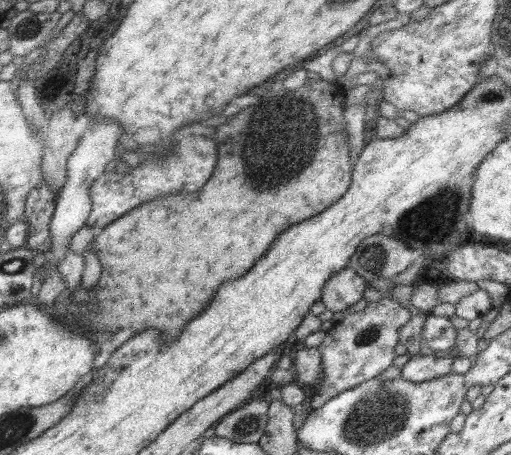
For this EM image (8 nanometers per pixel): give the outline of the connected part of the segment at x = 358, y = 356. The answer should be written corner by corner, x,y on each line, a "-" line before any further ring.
382,296
380,300
370,302
367,308
359,312
343,315
342,321
333,323
325,331
325,337
317,346
321,356
321,377
309,389
311,410
320,408
339,392
379,376
392,365
394,346
399,343
400,327
411,318
410,312
390,296

